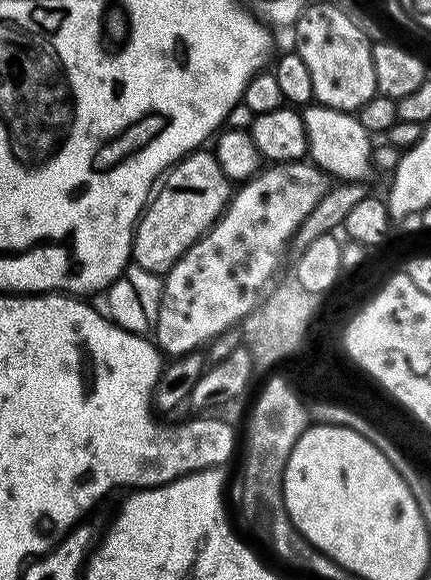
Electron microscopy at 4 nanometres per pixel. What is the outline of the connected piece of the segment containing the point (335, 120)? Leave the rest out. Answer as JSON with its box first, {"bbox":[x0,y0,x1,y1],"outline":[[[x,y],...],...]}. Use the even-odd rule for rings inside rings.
{"bbox":[301,105,372,181],"outline":[[[310,105],[301,112],[301,117],[310,146],[308,155],[315,167],[325,172],[327,176],[333,177],[335,175],[338,181],[362,181],[366,179],[365,175],[372,171],[372,136],[369,131],[364,129],[364,125],[360,125],[357,114],[349,111],[337,111],[321,105]]]}

